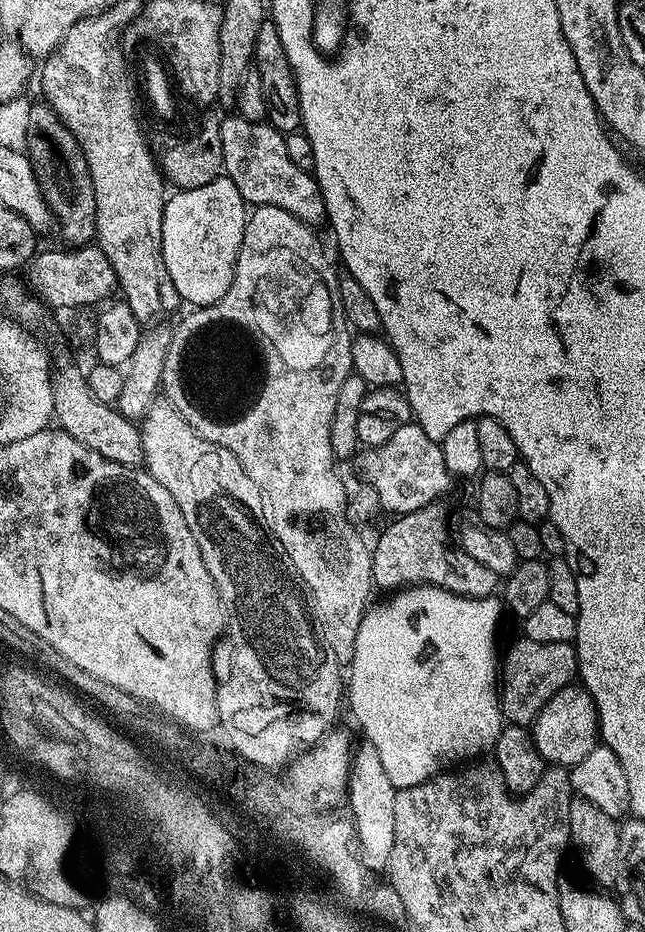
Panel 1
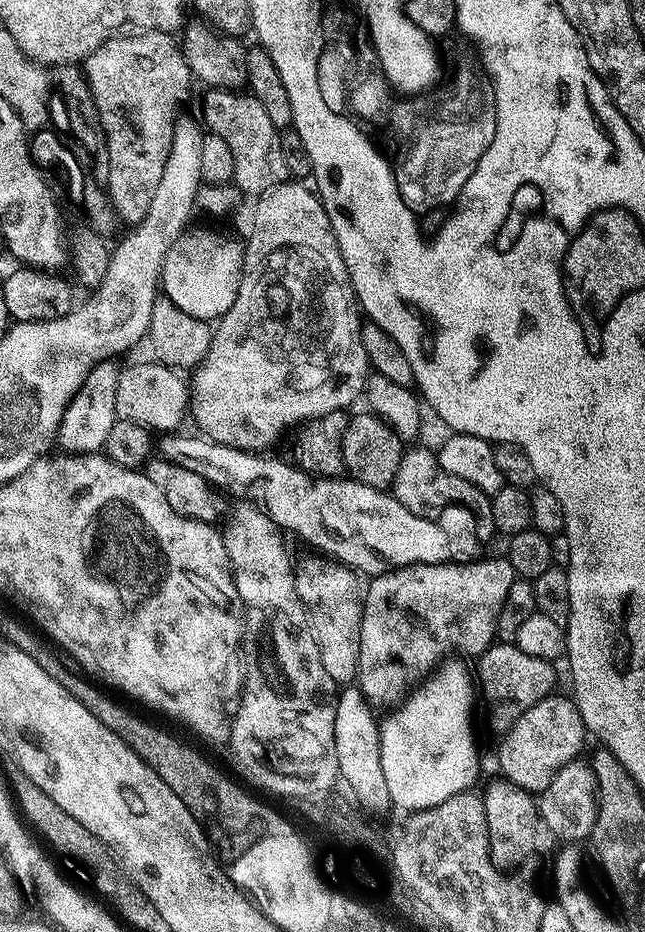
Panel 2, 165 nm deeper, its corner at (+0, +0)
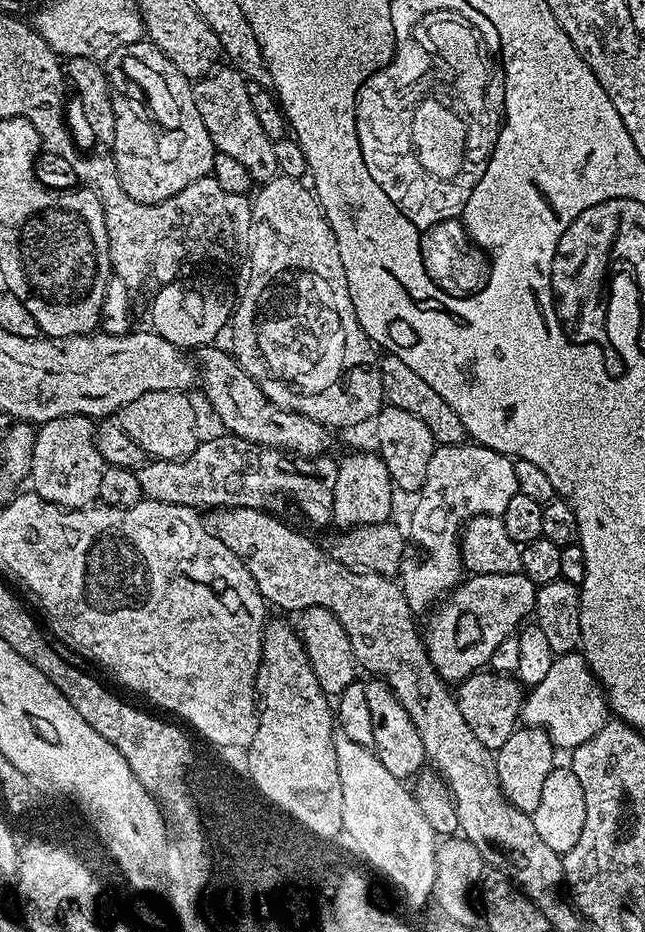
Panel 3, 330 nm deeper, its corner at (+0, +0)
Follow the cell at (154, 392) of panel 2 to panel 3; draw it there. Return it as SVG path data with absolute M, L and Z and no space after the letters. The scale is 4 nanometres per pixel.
M158 390L142 394L142 398L134 398L134 402L120 409L118 422L149 457L158 460L184 460L202 439L201 433L196 433L196 408L183 391Z

